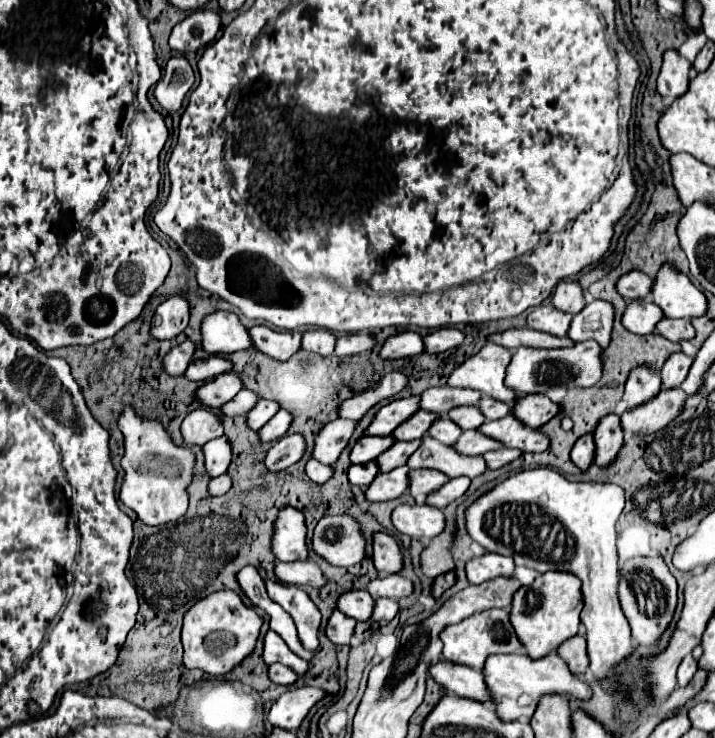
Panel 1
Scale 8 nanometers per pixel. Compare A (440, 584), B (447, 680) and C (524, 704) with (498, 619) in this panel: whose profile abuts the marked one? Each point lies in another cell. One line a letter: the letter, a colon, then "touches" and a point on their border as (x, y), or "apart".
A: apart
B: touches (462, 664)
C: touches (494, 654)

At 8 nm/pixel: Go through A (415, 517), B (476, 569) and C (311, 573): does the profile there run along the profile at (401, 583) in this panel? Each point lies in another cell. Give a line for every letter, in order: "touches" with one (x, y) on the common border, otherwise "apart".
A: apart
B: apart
C: apart

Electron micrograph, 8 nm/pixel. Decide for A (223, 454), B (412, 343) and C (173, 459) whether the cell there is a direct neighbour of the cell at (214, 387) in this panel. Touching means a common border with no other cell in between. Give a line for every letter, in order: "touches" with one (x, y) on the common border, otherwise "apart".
A: apart
B: apart
C: apart

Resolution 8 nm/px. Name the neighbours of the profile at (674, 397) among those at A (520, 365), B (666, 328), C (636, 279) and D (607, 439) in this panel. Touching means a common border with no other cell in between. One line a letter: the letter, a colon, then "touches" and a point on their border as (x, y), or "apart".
A: apart
B: apart
C: apart
D: touches (620, 424)

